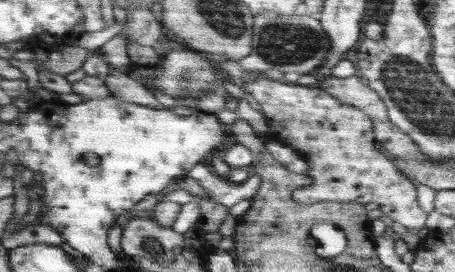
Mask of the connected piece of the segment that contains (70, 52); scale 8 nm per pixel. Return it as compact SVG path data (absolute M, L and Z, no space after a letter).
M69 45L55 51L51 51L47 61L41 65L41 68L47 68L50 72L57 73L57 75L66 76L73 71L81 68L83 61L97 55L99 50L85 51L83 47Z

